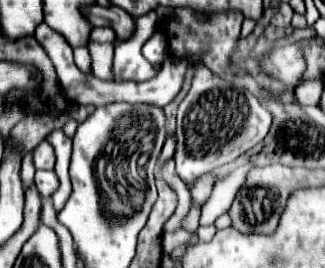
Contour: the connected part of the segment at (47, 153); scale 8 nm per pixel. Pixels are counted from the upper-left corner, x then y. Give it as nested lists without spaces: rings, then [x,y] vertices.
[[[41,141],[33,149],[33,165],[35,165],[35,169],[53,169],[55,153],[53,153],[53,147],[47,141]]]

